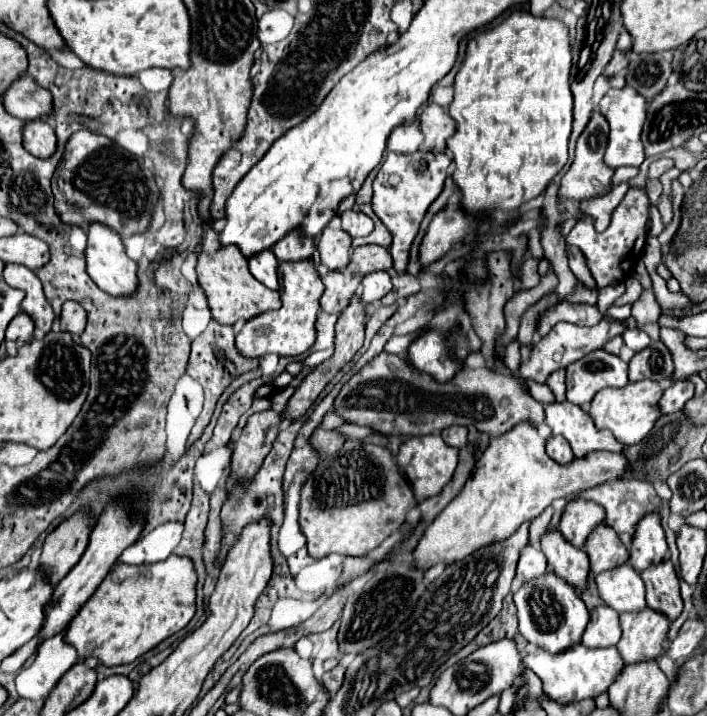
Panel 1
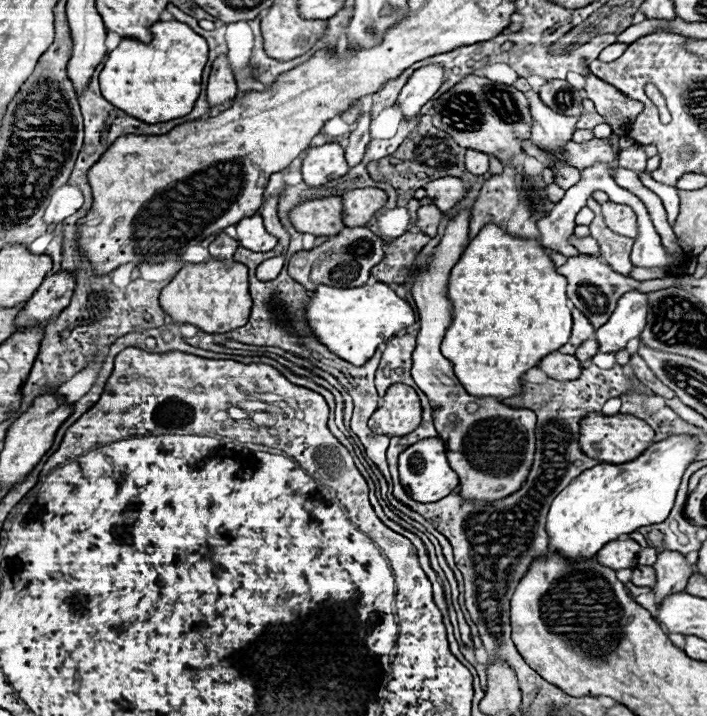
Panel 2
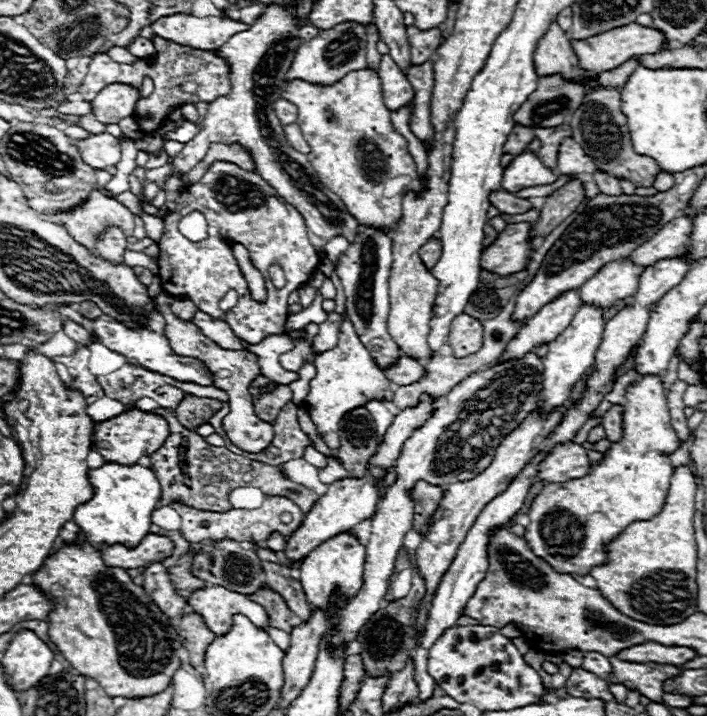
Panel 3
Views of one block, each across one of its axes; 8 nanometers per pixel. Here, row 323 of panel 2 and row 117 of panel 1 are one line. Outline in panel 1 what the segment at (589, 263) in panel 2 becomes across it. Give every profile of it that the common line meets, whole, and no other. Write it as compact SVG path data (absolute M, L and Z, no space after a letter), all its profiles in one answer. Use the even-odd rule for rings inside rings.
M594 110L590 122L586 124L586 130L580 134L578 142L576 142L576 156L574 156L574 162L572 166L568 168L568 172L562 176L562 184L560 184L560 198L566 200L566 198L572 198L576 202L580 200L586 200L586 198L594 198L594 196L600 196L600 194L606 194L610 192L610 178L614 174L614 168L606 166L604 164L604 150L606 150L606 138L608 138L608 126L606 126L606 120L602 118L602 114L598 114L598 110Z

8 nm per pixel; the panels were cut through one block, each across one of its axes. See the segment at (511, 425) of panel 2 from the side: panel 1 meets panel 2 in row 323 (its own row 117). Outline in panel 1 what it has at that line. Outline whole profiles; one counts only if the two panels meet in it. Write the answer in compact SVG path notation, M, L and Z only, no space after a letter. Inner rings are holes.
M428 104L420 114L420 128L424 132L424 142L420 146L422 152L444 152L446 140L454 136L456 122L436 104Z

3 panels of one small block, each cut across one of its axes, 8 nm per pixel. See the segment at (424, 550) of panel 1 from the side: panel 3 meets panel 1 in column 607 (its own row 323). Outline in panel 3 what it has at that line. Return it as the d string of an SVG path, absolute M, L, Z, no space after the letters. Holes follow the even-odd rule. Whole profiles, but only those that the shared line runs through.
M460 314L458 318L454 318L448 344L454 350L456 358L464 358L480 350L482 340L484 340L484 328L480 320L470 318L468 314Z

